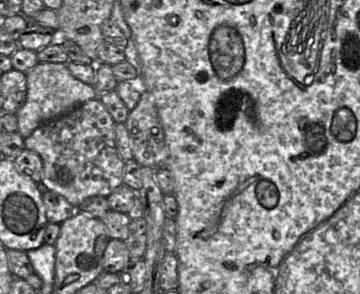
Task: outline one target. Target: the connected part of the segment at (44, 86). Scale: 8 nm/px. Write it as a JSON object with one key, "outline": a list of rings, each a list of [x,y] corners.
{"outline":[[[38,63],[26,73],[27,95],[24,104],[16,112],[18,133],[25,139],[43,123],[59,118],[75,107],[98,97],[93,86],[76,79],[67,64]]]}

